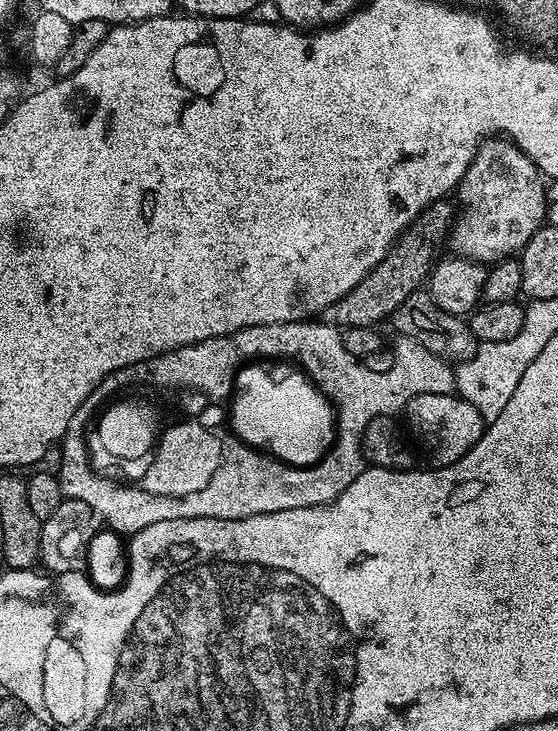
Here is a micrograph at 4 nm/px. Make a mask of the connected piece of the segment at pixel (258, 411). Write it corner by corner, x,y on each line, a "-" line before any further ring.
250,362
236,372
233,380
239,386
254,386
254,412
234,412
228,417
229,428
244,443
269,452
285,464
308,467
316,464
335,443
336,410
332,402
303,372
284,362

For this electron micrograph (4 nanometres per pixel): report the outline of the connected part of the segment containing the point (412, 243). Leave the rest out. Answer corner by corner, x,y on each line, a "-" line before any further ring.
443,199
431,204
392,245
386,258
382,258
382,262
378,262
378,266
374,266
374,270
370,270
370,274
366,274
366,278
362,278
362,282
350,290
350,294
324,308
323,323
376,326
379,325
379,320
387,321
398,310
398,306
402,306
402,302
406,302
406,298
410,298
410,294
414,294
427,281
437,259
436,251
448,239
450,221
454,216
453,205
451,208
448,203
447,199

